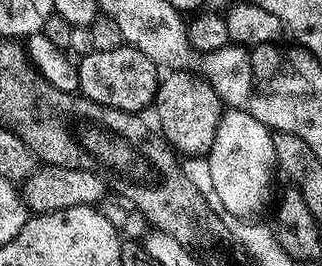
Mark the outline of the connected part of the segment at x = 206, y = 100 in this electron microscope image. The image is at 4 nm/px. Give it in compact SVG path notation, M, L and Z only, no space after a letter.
M172 69L165 75L168 76L159 80L154 100L154 112L160 118L159 130L163 138L181 156L207 156L208 150L214 145L214 133L218 133L220 119L226 110L222 97L203 75L191 69Z

